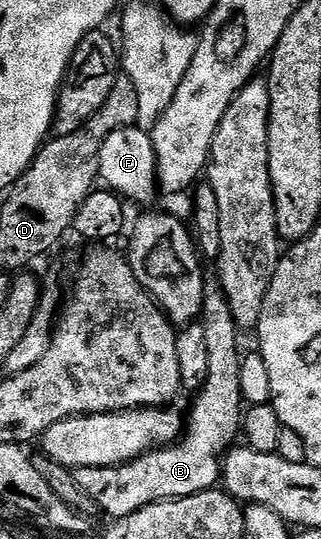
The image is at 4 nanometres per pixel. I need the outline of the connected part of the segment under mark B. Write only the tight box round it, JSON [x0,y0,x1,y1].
[73,276,244,519]

